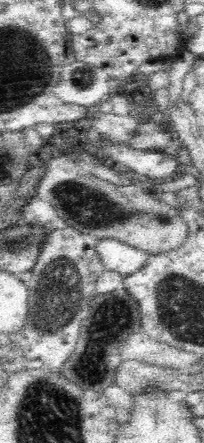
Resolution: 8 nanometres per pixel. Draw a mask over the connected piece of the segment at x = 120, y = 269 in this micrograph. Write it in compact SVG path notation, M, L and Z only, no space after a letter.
M117 239L97 240L94 252L99 256L105 270L116 271L122 276L136 270L148 256L146 251Z

